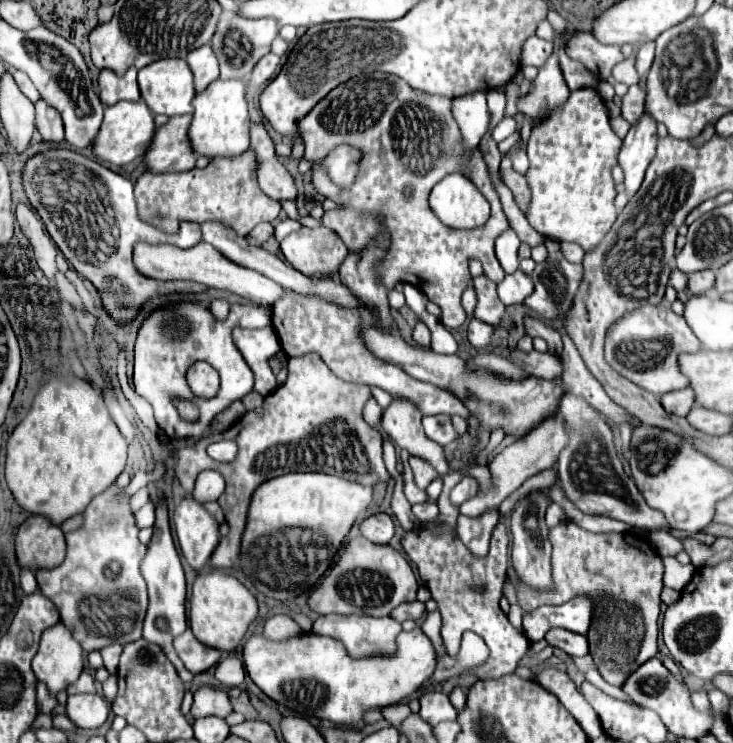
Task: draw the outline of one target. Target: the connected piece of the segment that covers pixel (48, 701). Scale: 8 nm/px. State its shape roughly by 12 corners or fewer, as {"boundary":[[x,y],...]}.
{"boundary":[[45,684],[37,686],[39,714],[51,714],[57,704],[47,692]]}

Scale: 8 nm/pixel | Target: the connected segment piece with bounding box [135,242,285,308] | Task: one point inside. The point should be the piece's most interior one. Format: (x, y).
(203, 263)

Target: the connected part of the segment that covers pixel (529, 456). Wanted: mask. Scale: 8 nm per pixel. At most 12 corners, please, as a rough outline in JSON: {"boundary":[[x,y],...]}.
{"boundary":[[563,418],[545,420],[489,464],[495,488],[459,506],[479,516],[551,468],[565,448]]}

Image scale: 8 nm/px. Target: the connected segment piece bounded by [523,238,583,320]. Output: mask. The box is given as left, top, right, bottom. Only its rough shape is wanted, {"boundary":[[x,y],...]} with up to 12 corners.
{"boundary":[[545,238],[545,262],[531,274],[535,290],[523,304],[539,318],[569,310],[583,268]]}

